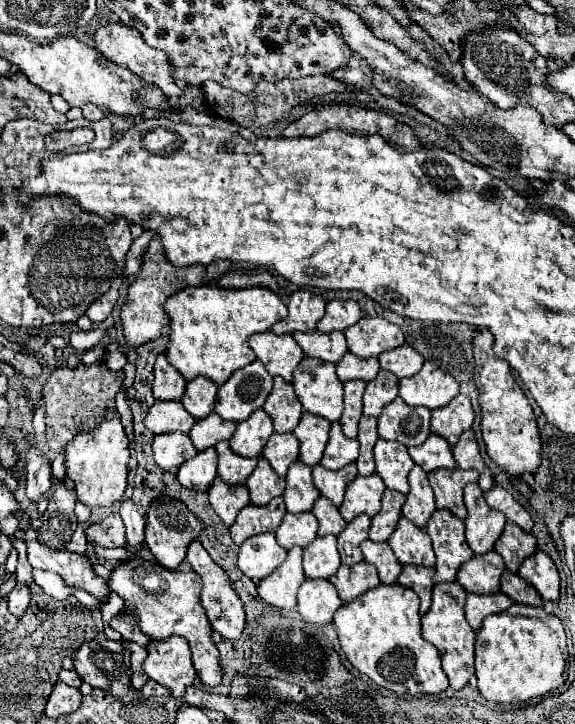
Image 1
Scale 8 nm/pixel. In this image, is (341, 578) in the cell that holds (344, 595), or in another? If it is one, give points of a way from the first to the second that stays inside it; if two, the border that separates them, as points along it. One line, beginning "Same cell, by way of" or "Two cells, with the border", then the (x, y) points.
Same cell, by way of (346, 587)

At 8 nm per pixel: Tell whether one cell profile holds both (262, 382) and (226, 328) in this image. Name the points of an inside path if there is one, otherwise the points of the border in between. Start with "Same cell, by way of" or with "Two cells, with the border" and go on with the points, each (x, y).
Two cells, with the border (218, 386), (226, 383), (237, 369), (250, 365), (256, 360)

